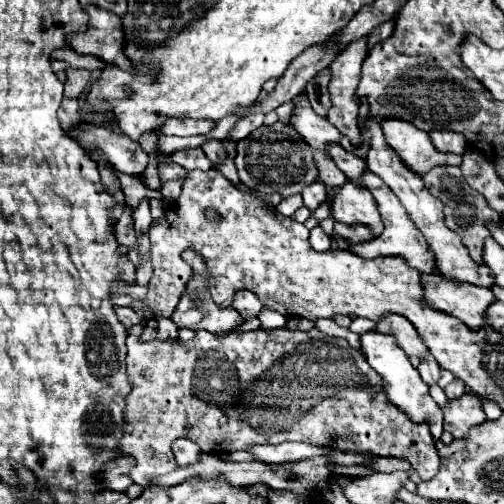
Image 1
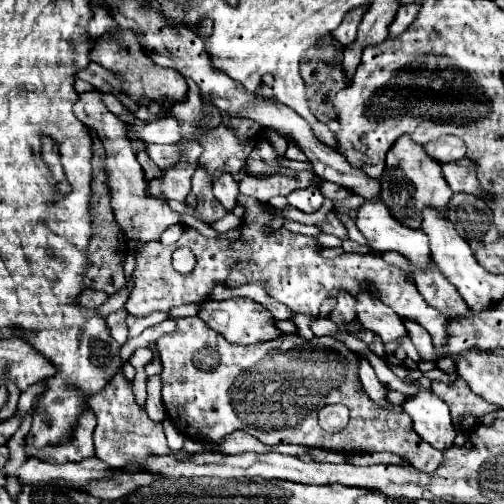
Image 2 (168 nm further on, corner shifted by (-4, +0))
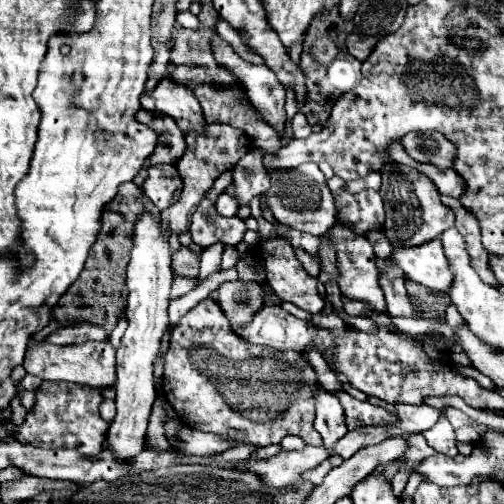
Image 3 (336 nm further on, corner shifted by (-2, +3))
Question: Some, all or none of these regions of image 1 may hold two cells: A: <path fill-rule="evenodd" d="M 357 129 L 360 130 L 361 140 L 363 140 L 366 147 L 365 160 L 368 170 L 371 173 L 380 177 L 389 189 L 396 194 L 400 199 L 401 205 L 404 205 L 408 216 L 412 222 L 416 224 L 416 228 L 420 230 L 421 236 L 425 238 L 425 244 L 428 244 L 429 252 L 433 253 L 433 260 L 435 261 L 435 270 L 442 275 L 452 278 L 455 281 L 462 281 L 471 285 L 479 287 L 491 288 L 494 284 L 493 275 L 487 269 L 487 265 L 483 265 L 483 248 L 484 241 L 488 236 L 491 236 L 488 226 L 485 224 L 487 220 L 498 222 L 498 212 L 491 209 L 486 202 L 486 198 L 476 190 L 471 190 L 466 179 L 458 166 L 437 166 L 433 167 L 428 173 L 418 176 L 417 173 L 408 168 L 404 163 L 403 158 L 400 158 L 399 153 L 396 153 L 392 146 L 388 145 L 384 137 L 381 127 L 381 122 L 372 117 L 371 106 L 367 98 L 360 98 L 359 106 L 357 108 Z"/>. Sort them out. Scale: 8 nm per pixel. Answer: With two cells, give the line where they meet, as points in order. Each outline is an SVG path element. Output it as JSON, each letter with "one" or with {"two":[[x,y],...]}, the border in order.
{"A":{"two":[[421,176],[423,184],[443,205],[445,224],[459,237],[470,256],[482,264]]}}

